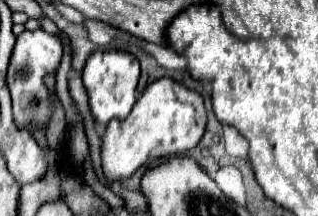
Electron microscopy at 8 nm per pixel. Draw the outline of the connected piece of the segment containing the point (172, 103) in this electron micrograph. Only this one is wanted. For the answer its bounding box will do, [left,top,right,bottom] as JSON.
[103,77,207,183]

